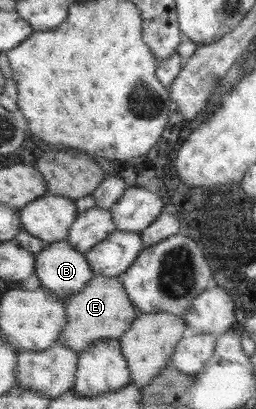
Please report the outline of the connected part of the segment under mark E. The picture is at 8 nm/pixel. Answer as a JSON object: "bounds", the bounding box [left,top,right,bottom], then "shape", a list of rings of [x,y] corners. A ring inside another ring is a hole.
{"bounds":[59,275,139,354],"shape":[[[96,275],[82,291],[73,294],[68,301],[68,322],[59,341],[70,350],[80,354],[92,348],[98,340],[119,340],[131,328],[139,315],[135,304],[128,296],[120,276]]]}

